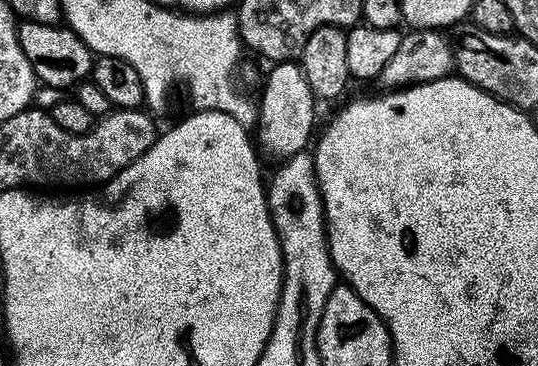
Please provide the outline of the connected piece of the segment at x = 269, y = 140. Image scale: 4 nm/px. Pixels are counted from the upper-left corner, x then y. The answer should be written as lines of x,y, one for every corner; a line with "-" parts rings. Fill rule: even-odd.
277,61
271,68
264,77
264,90
258,96
254,137
263,152
265,149
275,159
287,159
309,148
317,128
318,99
310,91
310,83
306,83
306,75
296,61

